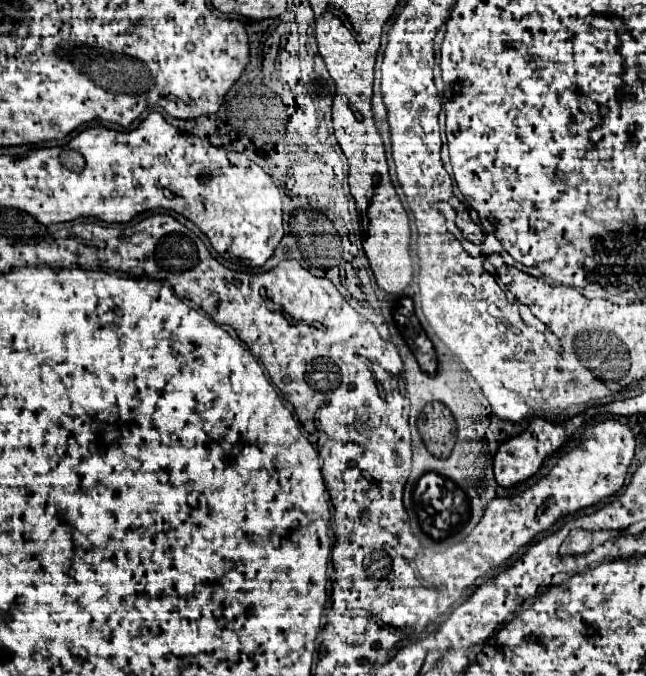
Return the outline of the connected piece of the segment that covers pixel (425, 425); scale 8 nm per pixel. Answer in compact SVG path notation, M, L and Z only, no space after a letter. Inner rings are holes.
M441 402L427 404L417 420L417 428L427 450L435 458L449 458L455 446L457 426L447 406L443 406Z

